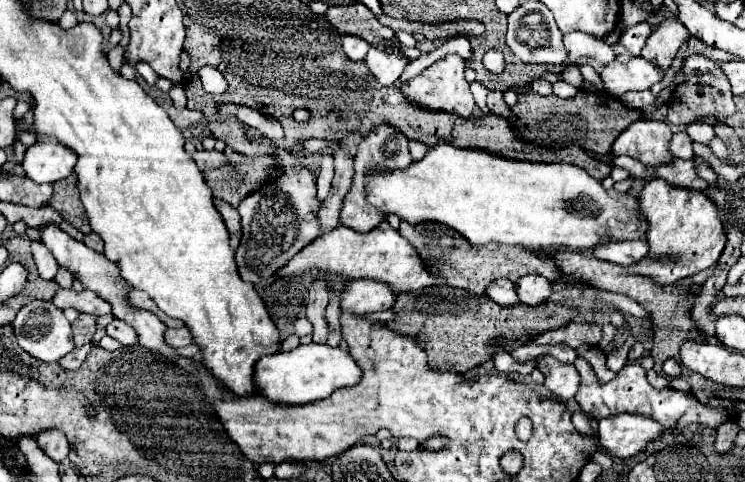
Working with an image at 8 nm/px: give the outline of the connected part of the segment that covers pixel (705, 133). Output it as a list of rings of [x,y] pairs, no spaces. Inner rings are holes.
[[[696,121],[690,125],[690,137],[702,145],[710,145],[710,141],[716,137],[714,135],[714,127],[710,123],[704,121]]]

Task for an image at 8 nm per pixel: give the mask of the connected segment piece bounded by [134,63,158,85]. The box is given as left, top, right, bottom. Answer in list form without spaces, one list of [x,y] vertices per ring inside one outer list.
[[[138,63],[138,65],[134,65],[134,67],[136,67],[136,71],[140,73],[140,77],[142,77],[148,85],[156,85],[158,75],[154,73],[154,69],[152,69],[148,63]]]

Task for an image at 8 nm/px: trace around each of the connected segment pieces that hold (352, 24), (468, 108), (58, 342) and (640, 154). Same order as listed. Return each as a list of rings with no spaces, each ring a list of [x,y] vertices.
[[[362,3],[350,7],[330,7],[324,17],[340,35],[356,35],[368,41],[372,47],[402,55],[400,41],[396,39],[394,31],[384,27],[376,19],[376,15]]]
[[[446,55],[444,59],[436,61],[428,69],[424,69],[420,75],[416,75],[410,83],[402,85],[400,89],[404,91],[404,95],[412,103],[416,103],[420,107],[452,111],[452,113],[458,113],[462,117],[470,117],[474,107],[476,107],[474,97],[470,93],[470,83],[462,77],[462,57],[458,57],[458,55]]]
[[[30,301],[28,305],[24,305],[18,311],[12,327],[14,327],[14,333],[16,333],[18,345],[26,353],[36,357],[36,359],[42,359],[42,361],[60,361],[64,355],[68,355],[70,351],[76,349],[70,321],[64,317],[62,309],[58,309],[50,301]]]
[[[634,121],[628,129],[624,129],[612,145],[612,155],[628,155],[640,161],[646,167],[668,165],[672,163],[670,145],[670,127],[664,121]]]

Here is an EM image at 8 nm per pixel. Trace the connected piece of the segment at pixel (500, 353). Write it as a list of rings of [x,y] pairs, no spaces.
[[[502,345],[496,347],[496,351],[492,355],[492,363],[494,363],[496,371],[500,371],[500,373],[512,373],[512,371],[516,371],[520,375],[530,375],[530,371],[534,369],[534,365],[520,365],[518,361],[514,361],[512,355]]]

